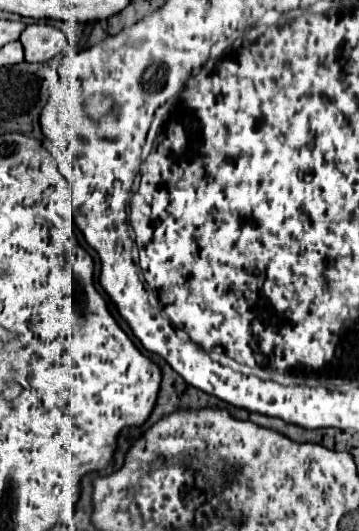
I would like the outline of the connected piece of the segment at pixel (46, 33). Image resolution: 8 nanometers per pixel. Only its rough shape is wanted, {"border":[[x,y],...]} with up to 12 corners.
{"border":[[32,23],[20,35],[28,63],[48,61],[66,47],[62,29]]}

